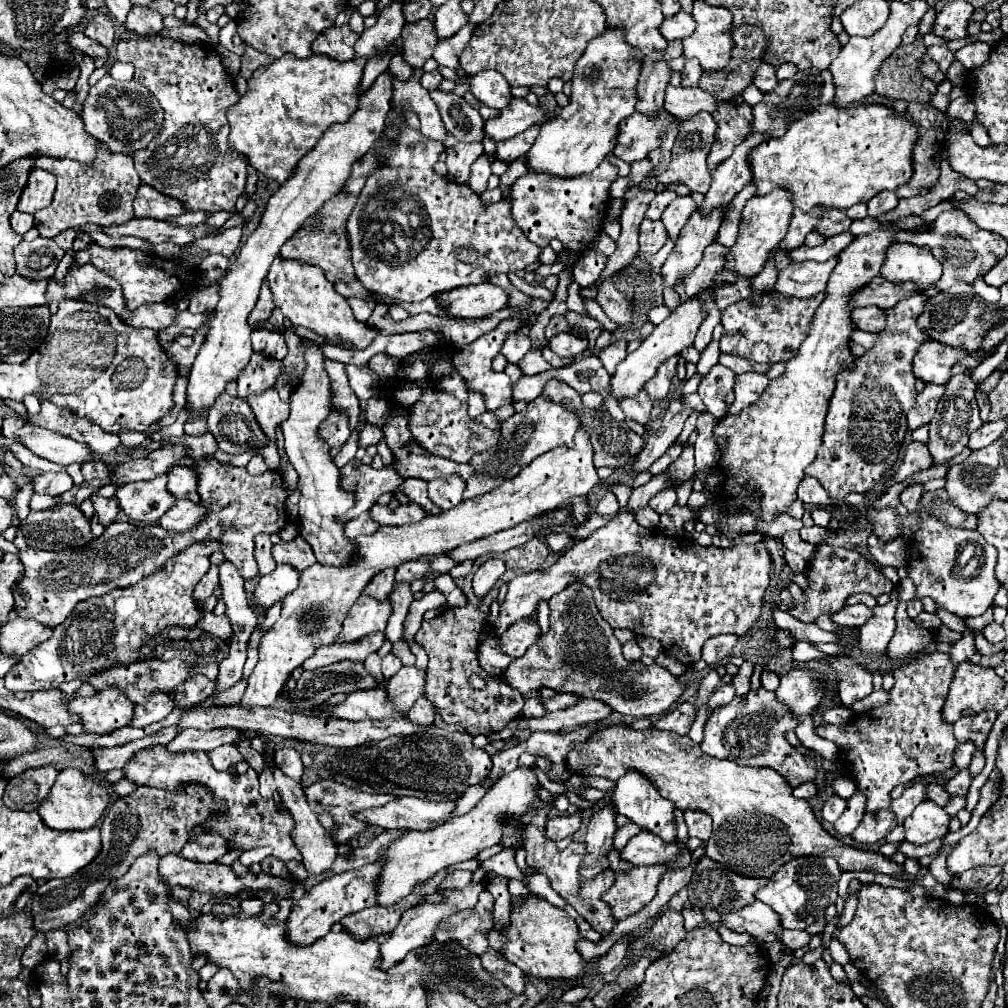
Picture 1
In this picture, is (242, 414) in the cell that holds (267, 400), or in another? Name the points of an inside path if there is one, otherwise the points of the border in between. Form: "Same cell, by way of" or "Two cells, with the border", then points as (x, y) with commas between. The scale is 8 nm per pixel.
Two cells, with the border (247, 399), (256, 416), (256, 421), (258, 421), (260, 427), (266, 432), (267, 438), (271, 441)

